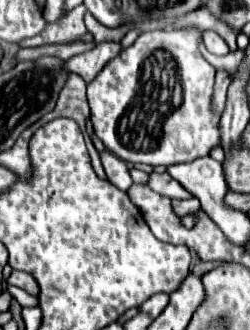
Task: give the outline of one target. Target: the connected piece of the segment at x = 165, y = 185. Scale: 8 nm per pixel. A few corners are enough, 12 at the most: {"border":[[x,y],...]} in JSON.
{"border":[[152,172],[148,184],[154,192],[180,198],[192,198],[168,172]]}

